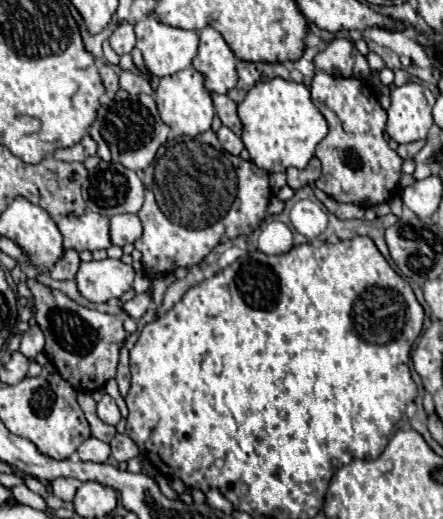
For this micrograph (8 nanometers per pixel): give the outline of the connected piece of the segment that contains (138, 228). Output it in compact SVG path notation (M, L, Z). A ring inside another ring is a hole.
M116 214L110 218L112 244L124 246L126 242L136 242L140 236L142 236L142 222L136 214Z

